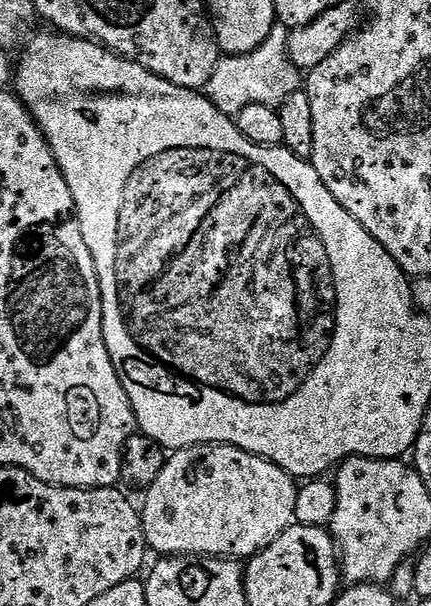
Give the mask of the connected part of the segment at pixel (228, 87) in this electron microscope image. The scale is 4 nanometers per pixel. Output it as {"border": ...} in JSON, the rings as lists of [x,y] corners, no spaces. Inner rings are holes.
{"border":[[[277,24],[262,45],[254,48],[254,52],[221,57],[214,68],[214,76],[210,76],[208,81],[206,97],[229,116],[239,115],[240,110],[250,104],[283,107],[285,100],[302,90],[302,72],[288,55],[288,35],[289,31],[283,25]]]}

